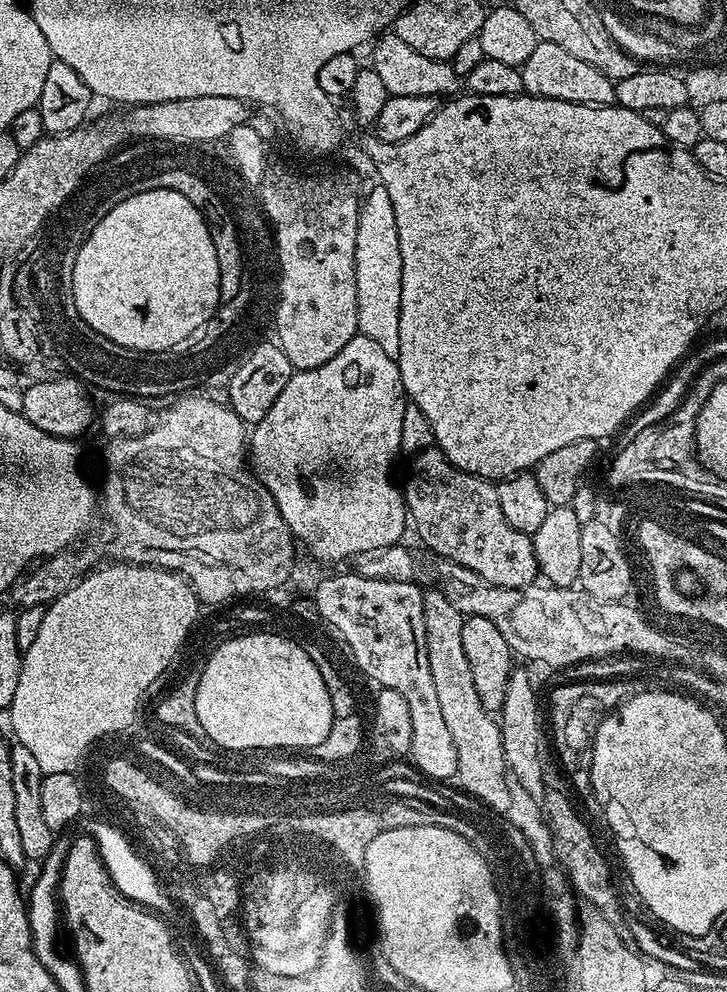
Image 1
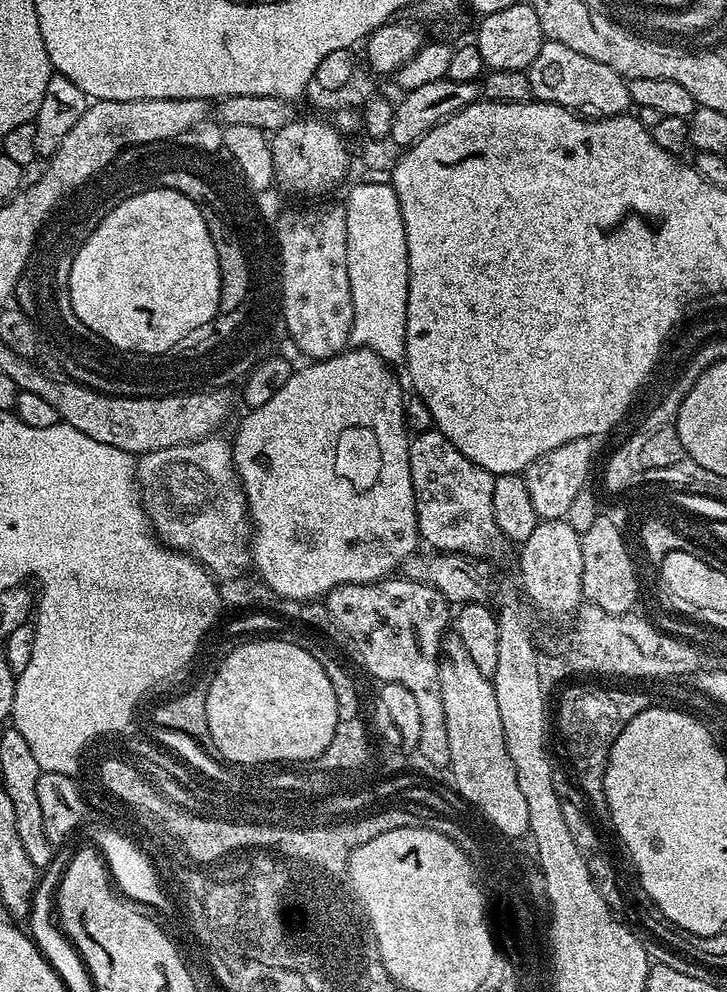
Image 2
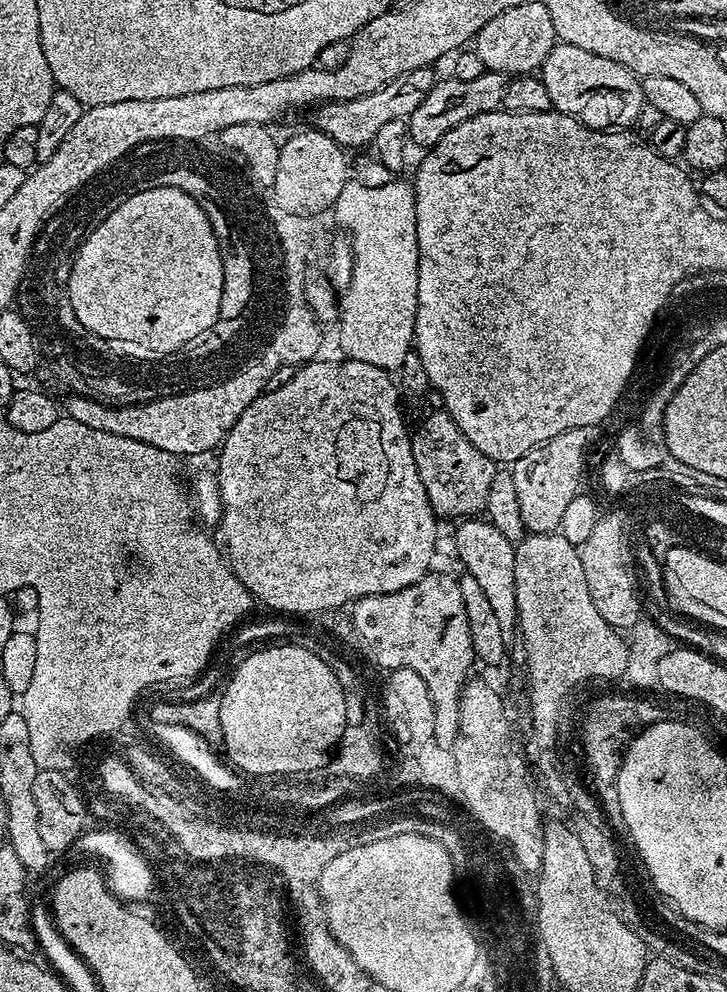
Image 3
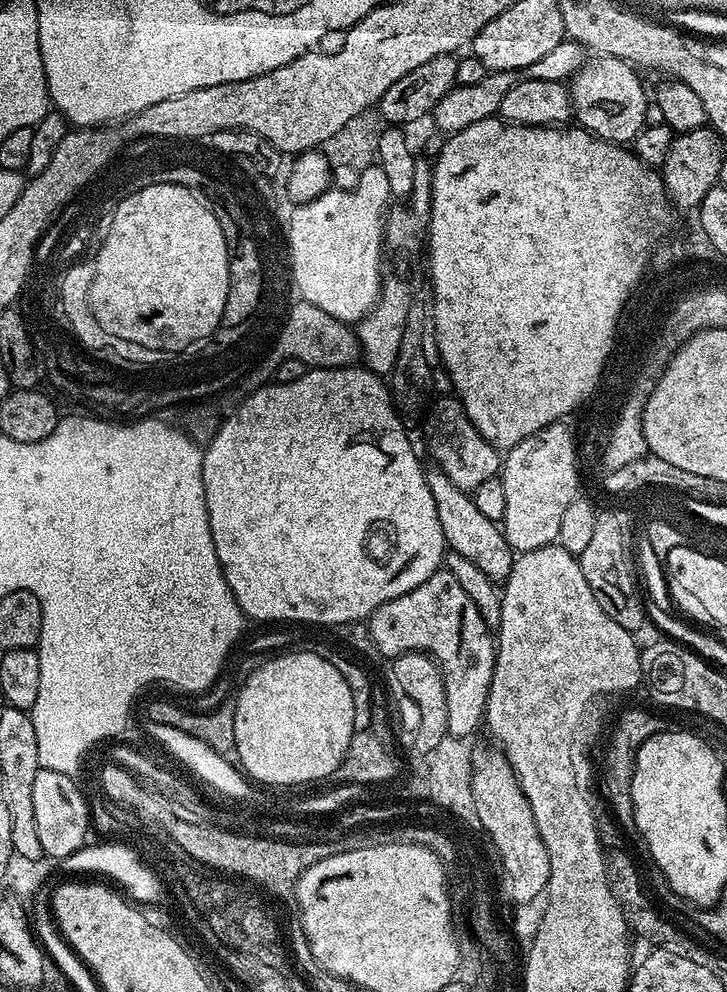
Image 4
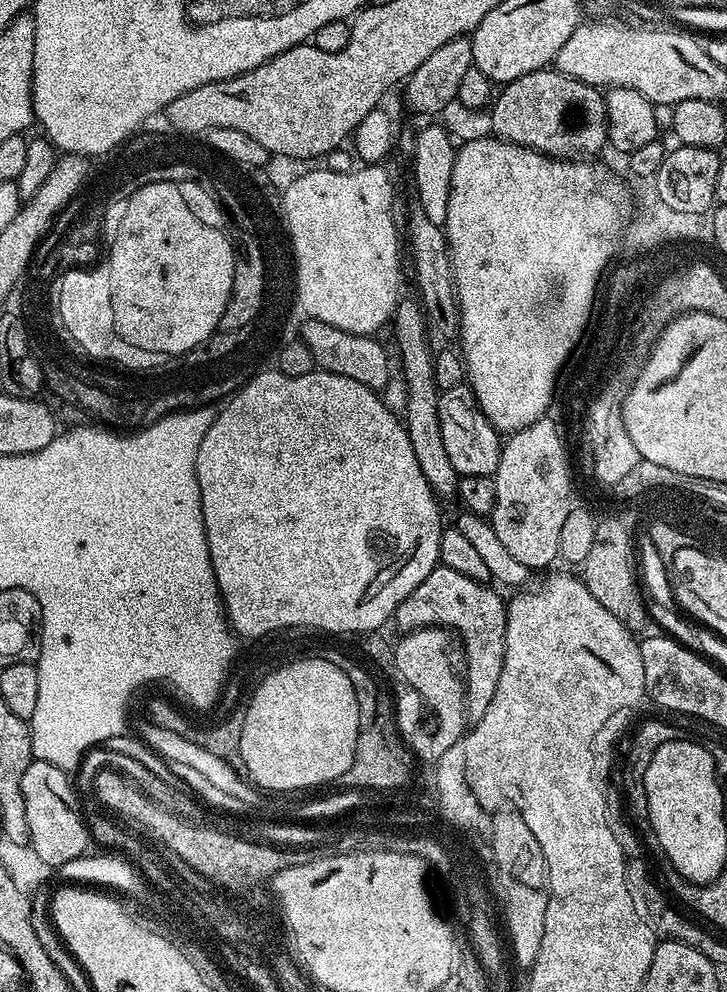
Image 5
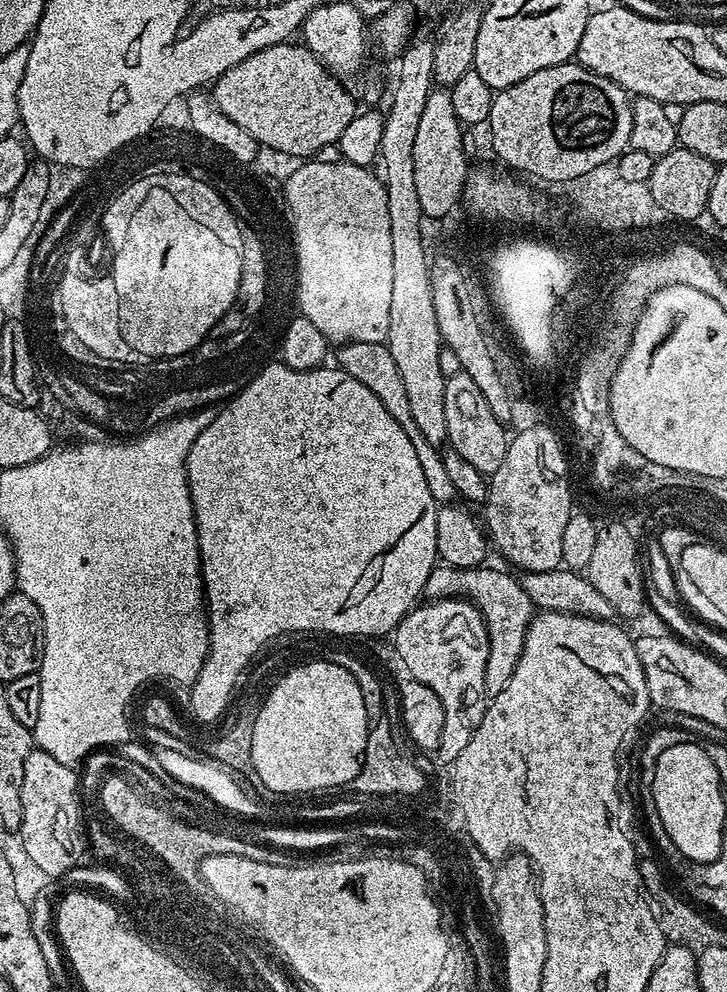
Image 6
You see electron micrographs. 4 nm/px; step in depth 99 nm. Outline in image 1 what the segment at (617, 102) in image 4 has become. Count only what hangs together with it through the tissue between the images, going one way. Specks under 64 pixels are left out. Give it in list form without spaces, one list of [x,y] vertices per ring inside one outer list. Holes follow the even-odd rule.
[[[541,40],[534,46],[530,58],[519,67],[522,74],[524,92],[530,96],[554,98],[575,104],[594,104],[597,106],[612,106],[616,104],[616,86],[602,70],[594,70],[590,62],[582,62],[582,58],[574,58],[562,46],[554,46],[554,42]]]

